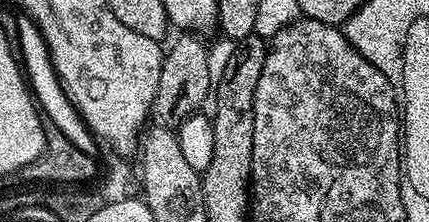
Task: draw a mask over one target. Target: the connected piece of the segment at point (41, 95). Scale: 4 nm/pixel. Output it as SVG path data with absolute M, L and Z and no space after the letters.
M28 16L18 17L17 22L19 48L21 49L19 62L27 79L29 94L33 97L33 105L37 107L42 123L63 132L63 136L67 136L67 140L71 140L71 144L75 144L75 148L80 148L86 156L97 158L99 154L97 151L98 139L85 125L81 115L77 112L77 107L70 102L69 95L61 89L61 84L57 81L57 74L53 71L53 62L49 58L49 50L45 47L45 40L41 36L41 31L37 29L37 25Z

